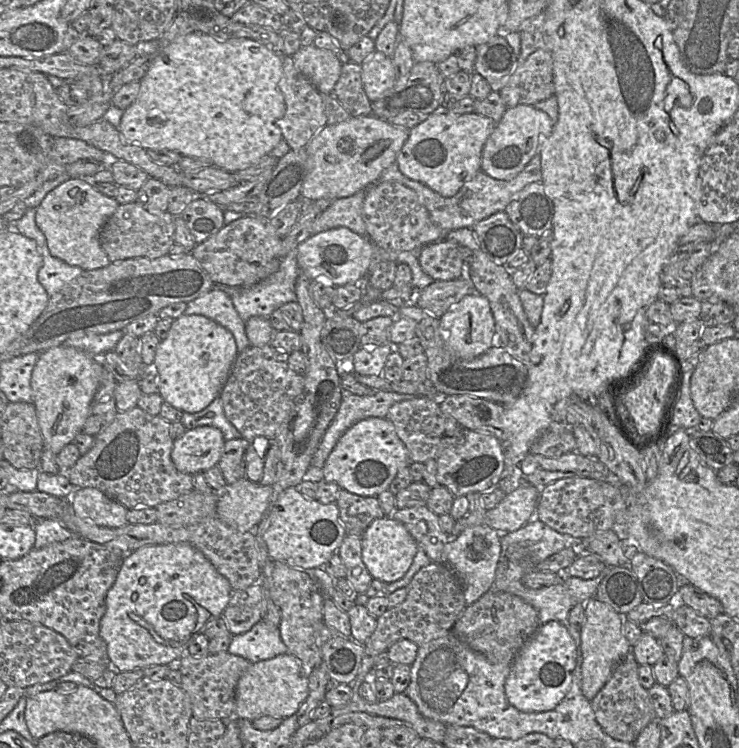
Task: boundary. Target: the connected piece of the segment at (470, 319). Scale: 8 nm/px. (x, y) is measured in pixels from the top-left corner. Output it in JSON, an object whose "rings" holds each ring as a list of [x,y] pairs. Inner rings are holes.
{"rings":[[[468,294],[454,304],[439,318],[439,326],[444,340],[458,358],[471,360],[492,346],[495,322],[488,299],[481,295]]]}

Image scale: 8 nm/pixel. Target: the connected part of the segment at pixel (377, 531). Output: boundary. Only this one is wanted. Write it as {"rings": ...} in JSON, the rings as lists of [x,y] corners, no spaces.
{"rings":[[[384,516],[373,520],[362,534],[362,560],[373,578],[391,583],[405,575],[416,555],[417,546],[400,521]]]}

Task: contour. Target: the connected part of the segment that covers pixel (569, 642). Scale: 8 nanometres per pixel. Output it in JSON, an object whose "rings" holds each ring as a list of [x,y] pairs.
{"rings":[[[551,620],[540,625],[515,656],[504,689],[508,702],[523,712],[554,709],[567,694],[576,666],[576,644],[566,626]]]}

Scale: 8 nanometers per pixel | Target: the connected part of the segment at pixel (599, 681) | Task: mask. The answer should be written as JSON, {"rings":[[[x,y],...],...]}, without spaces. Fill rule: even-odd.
{"rings":[[[591,597],[584,604],[585,619],[580,629],[581,637],[581,690],[583,695],[592,700],[611,676],[616,665],[631,651],[623,630],[623,616],[608,604]]]}

